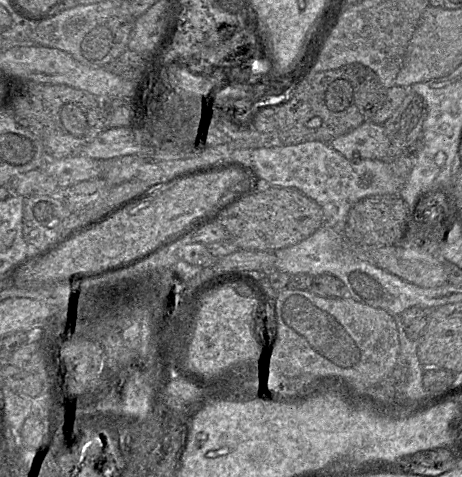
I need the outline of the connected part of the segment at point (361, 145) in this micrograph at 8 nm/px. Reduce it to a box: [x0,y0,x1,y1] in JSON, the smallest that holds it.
[325,122,390,161]

